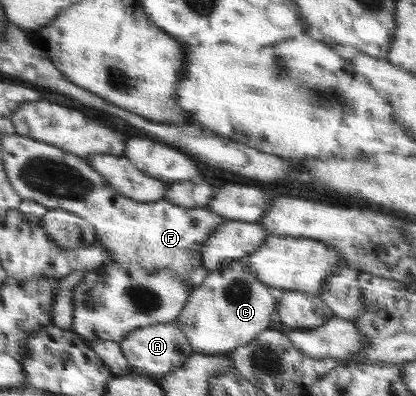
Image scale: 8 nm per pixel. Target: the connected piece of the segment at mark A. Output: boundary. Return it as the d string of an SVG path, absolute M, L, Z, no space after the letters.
M176 323L144 326L133 330L121 340L121 351L129 361L129 368L133 374L144 377L158 378L164 374L172 373L183 366L183 362L191 356L193 350L185 333Z

